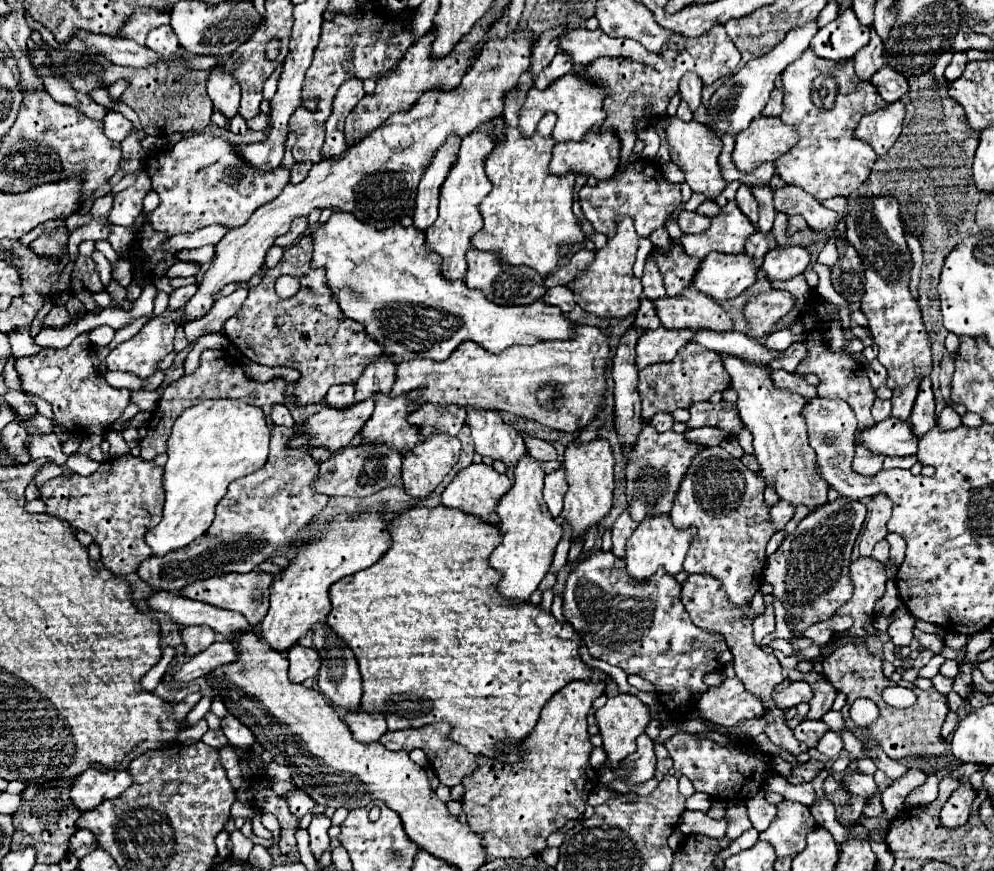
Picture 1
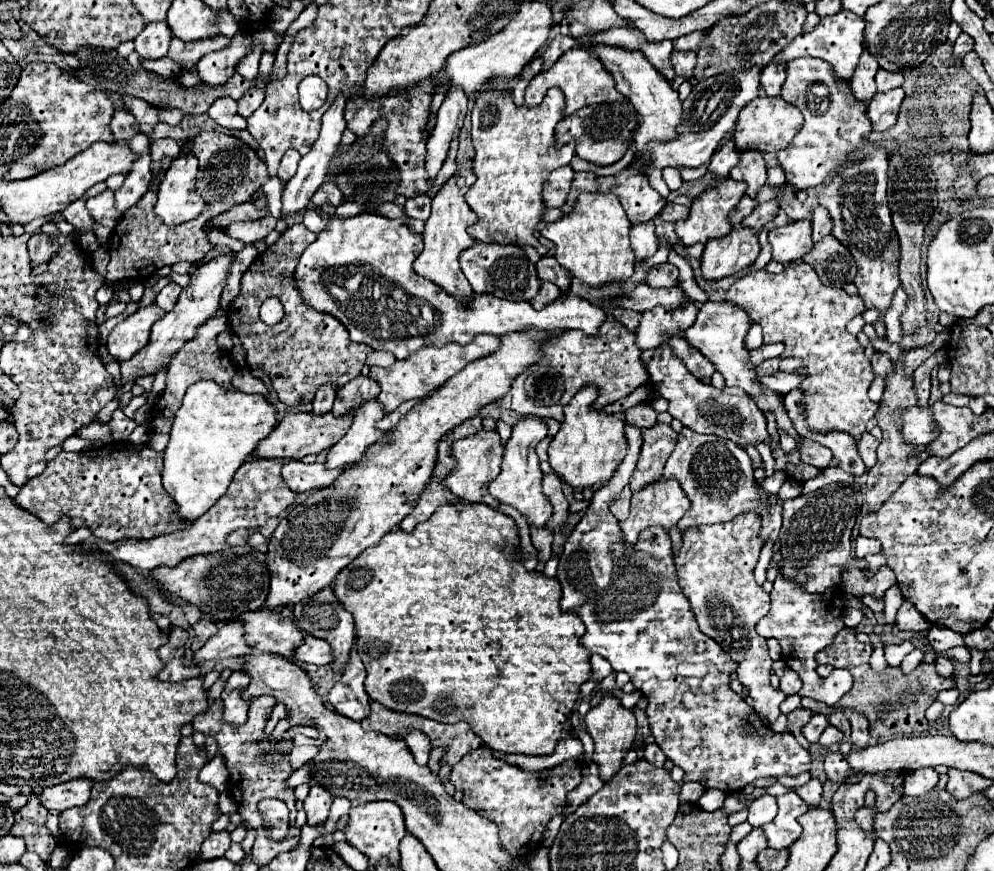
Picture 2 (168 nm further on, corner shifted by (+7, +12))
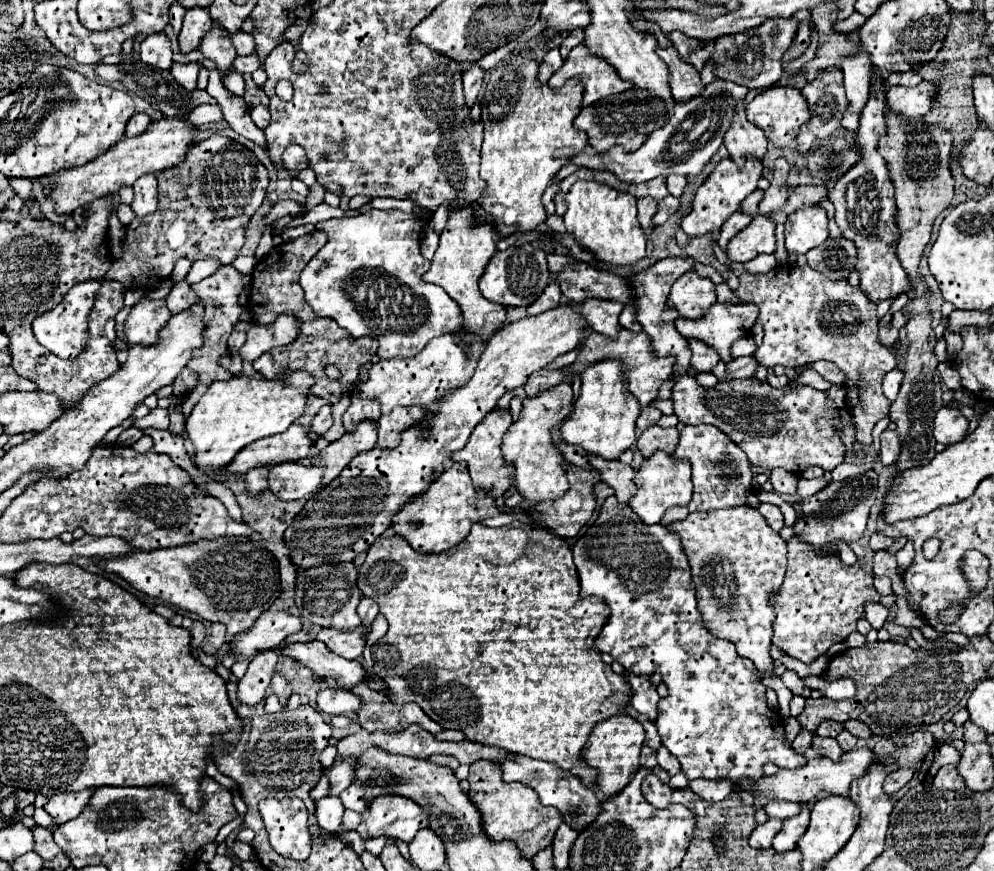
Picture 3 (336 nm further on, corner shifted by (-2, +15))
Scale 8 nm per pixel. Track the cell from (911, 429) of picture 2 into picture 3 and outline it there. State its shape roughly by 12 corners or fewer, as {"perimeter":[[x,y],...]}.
{"perimeter":[[952,407],[934,419],[934,439],[944,445],[968,435],[968,419]]}

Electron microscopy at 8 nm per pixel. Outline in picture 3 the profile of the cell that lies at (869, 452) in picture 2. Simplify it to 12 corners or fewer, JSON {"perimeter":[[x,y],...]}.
{"perimeter":[[896,431],[880,435],[880,461],[896,463],[900,437]]}

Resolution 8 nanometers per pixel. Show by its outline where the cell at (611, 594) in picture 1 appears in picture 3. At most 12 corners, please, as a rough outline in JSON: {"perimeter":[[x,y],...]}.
{"perimeter":[[608,497],[574,545],[594,647],[660,673],[688,781],[802,767],[704,627],[676,533]]}

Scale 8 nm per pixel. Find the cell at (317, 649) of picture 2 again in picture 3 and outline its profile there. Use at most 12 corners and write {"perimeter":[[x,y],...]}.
{"perimeter":[[322,629],[318,641],[344,657],[358,659],[370,629]]}

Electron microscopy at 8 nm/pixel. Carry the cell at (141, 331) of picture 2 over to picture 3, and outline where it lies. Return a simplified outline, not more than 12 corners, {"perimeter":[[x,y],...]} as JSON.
{"perimeter":[[144,297],[124,325],[128,345],[156,345],[172,313]]}

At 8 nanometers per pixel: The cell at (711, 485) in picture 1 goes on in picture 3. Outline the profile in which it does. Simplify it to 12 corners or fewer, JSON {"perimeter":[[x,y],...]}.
{"perimeter":[[714,425],[684,427],[692,463],[690,511],[744,505],[746,453]]}

